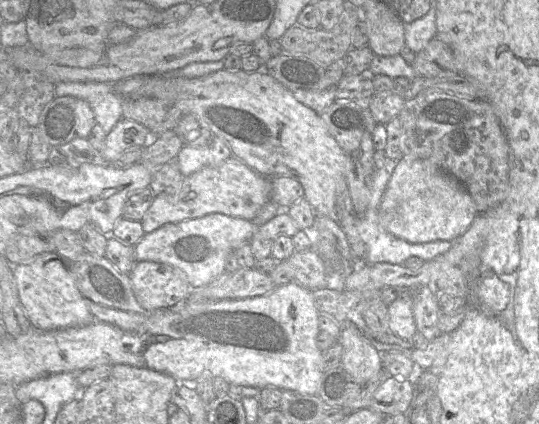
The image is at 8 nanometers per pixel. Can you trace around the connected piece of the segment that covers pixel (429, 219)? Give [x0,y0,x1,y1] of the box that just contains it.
[379,157,478,243]

